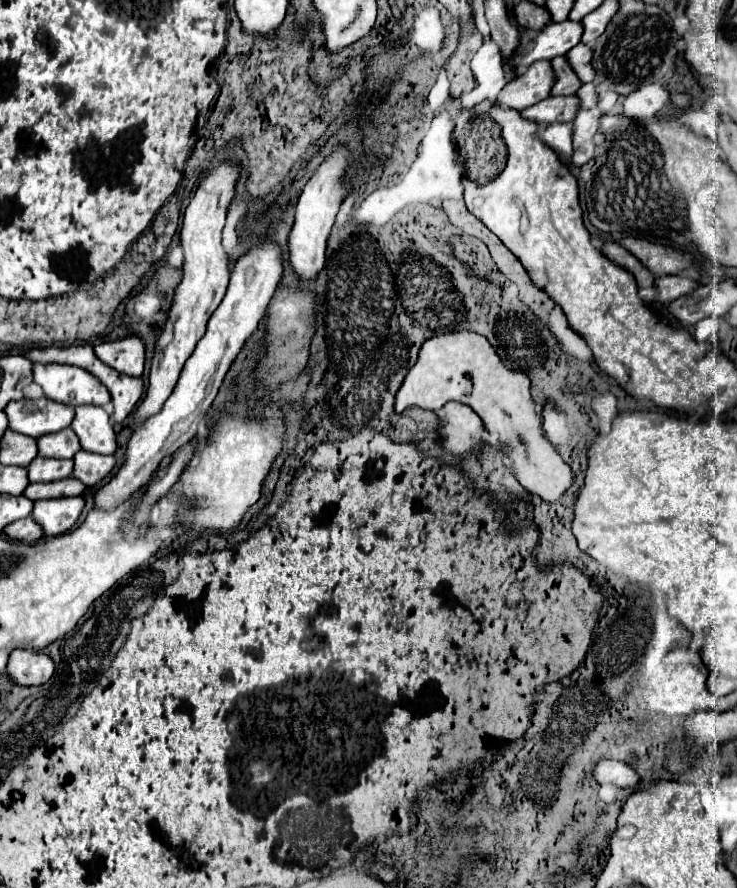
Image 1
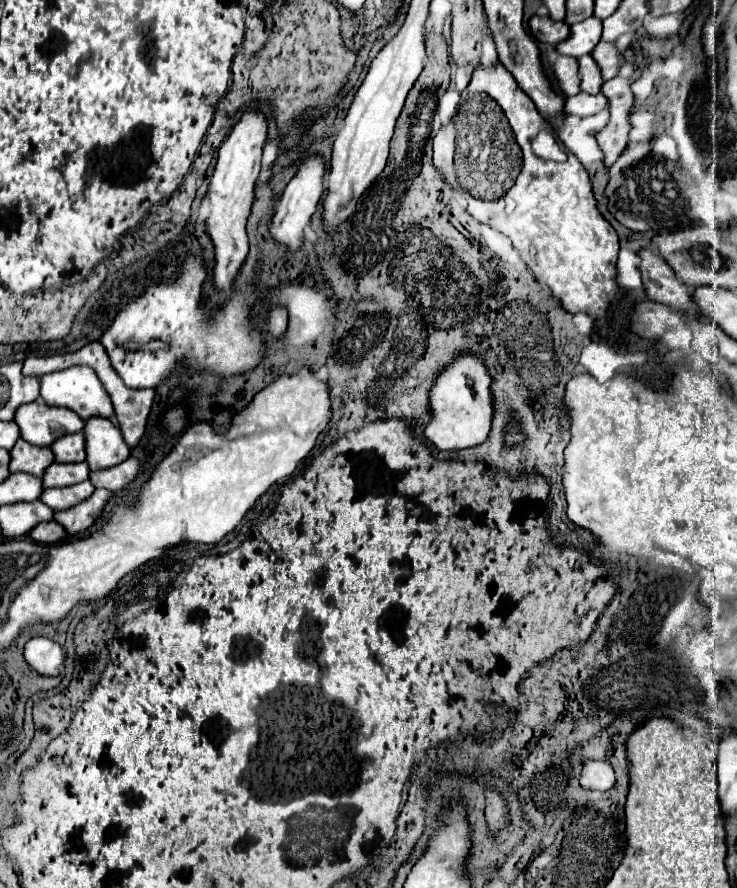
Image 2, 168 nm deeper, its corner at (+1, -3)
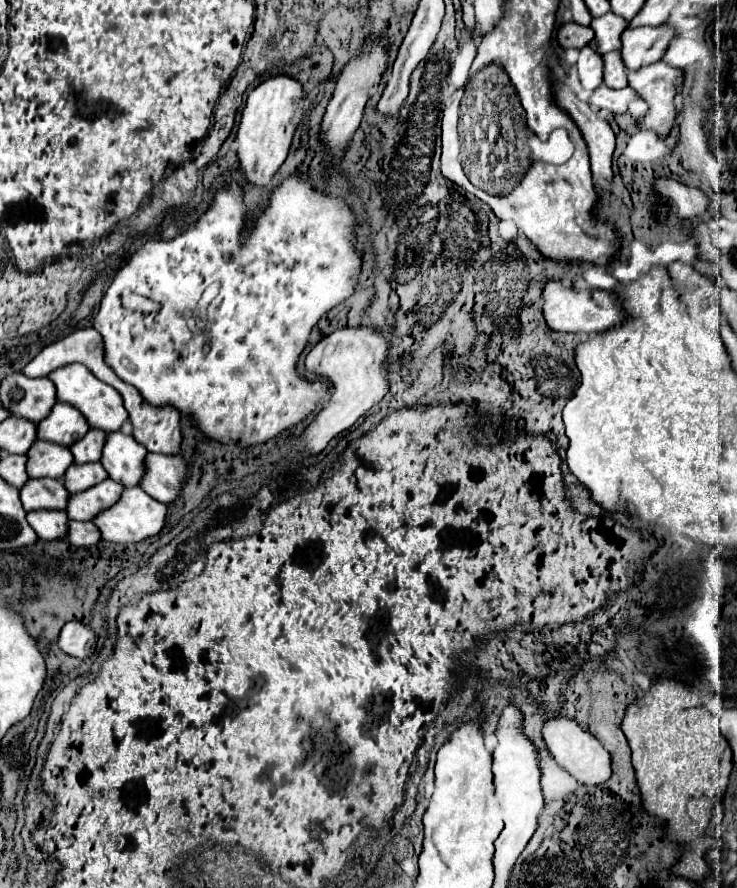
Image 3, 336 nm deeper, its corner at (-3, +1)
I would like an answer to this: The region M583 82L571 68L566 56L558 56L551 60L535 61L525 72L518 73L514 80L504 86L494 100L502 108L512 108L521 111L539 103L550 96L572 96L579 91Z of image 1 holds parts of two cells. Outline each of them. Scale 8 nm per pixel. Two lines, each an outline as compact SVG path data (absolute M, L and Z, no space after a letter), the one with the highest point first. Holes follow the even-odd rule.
M558 56L551 59L555 72L555 84L551 90L551 96L572 96L579 91L583 82L578 74L571 68L566 56Z
M551 60L535 61L525 72L504 86L494 100L502 108L521 111L551 96L555 84L555 72Z

